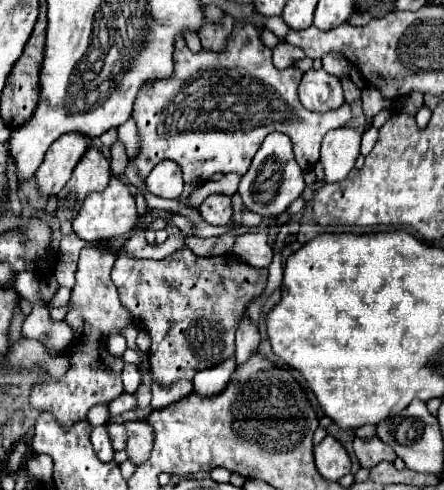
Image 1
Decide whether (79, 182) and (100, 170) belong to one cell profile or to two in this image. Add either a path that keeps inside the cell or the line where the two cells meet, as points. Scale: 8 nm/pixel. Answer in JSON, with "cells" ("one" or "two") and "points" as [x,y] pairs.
{"cells":"one","points":[[85,176]]}

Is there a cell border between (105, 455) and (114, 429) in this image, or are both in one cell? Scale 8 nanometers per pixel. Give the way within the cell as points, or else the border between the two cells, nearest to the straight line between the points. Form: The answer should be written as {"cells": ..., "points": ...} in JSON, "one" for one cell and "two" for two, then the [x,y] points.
{"cells":"two","points":[[105,426],[112,447],[114,448],[115,452]]}

